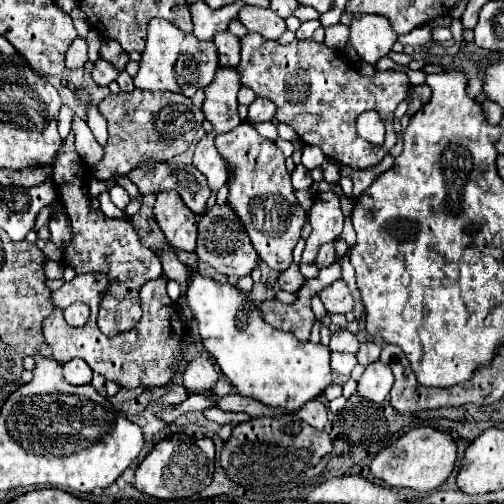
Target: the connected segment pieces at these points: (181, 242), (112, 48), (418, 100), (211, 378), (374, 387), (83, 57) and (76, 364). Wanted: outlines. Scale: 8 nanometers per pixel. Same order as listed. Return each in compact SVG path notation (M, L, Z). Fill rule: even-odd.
M173 191L157 193L153 213L167 241L175 249L195 251L197 219L189 209L185 209L185 203L181 201L179 193L173 193Z
M103 41L101 57L107 59L109 63L113 63L119 71L123 71L125 65L129 63L129 55L121 49L121 45L117 45L117 41Z
M427 84L417 85L413 87L413 99L409 103L409 109L407 109L407 115L413 117L431 97L431 89Z
M199 355L197 359L193 359L183 375L183 387L189 393L203 393L203 391L211 391L215 387L215 383L219 381L219 373L215 371L213 363Z
M375 361L365 367L365 373L361 375L357 385L357 393L367 401L385 401L389 397L391 387L393 371L381 361Z
M77 37L66 52L65 66L67 69L83 67L88 61L88 46L85 39Z
M73 359L63 365L63 375L71 385L87 385L91 383L93 371L83 359Z

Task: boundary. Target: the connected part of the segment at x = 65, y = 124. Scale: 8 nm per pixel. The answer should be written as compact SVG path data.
M63 105L61 113L59 113L59 135L61 135L61 139L71 133L71 123L73 123L73 111L67 105Z

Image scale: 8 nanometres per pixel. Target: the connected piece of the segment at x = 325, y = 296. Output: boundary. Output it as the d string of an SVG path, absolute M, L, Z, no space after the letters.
M343 279L329 285L329 289L323 289L319 293L319 297L321 297L327 313L343 313L345 315L353 309L353 297L351 297L351 291Z

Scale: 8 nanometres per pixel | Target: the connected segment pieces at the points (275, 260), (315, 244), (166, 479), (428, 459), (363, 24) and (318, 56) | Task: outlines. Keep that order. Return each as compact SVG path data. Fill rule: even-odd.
M247 121L229 133L217 135L215 147L229 167L235 167L235 179L231 181L227 201L243 221L247 235L261 261L275 271L285 271L293 263L293 247L301 237L305 223L305 211L297 203L291 187L291 177L285 169L285 155L277 145L261 137Z
M319 193L315 197L315 203L311 207L311 235L307 239L303 257L301 257L301 273L305 279L317 277L319 269L315 265L317 251L321 249L323 243L335 241L341 235L343 229L343 211L341 211L341 199L333 193Z
M175 433L161 437L147 453L135 471L135 487L151 497L159 499L185 499L199 493L213 479L215 469L215 445L209 437L195 437L187 433Z
M415 427L377 453L371 463L371 473L391 487L411 487L417 491L433 491L441 487L457 461L457 441L435 427Z
M367 13L353 17L349 41L363 61L375 63L391 51L391 45L397 41L397 33L393 33L387 17Z
M247 33L241 39L239 71L241 71L241 85L251 87L257 97L267 97L277 105L279 123L291 125L305 145L321 147L325 157L335 163L349 165L353 169L369 169L373 165L379 165L381 159L391 151L391 147L397 141L393 131L393 111L405 99L409 89L409 77L403 71L389 69L389 71L379 71L373 77L367 77L361 71L357 71L355 65L349 63L339 51L327 47L325 43L317 43L313 39L295 39L289 45L281 45L279 41L265 39L257 33ZM369 109L375 109L381 115L381 121L385 123L387 133L385 133L383 145L373 145L357 135L355 121L363 111L369 111Z

